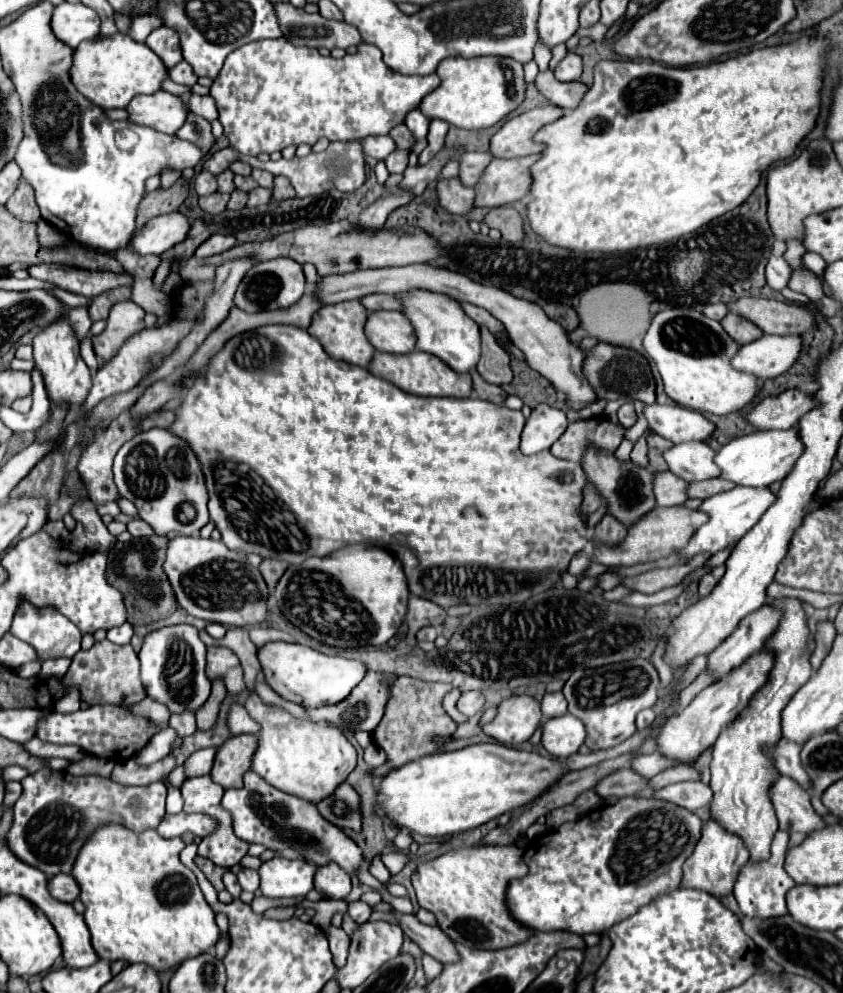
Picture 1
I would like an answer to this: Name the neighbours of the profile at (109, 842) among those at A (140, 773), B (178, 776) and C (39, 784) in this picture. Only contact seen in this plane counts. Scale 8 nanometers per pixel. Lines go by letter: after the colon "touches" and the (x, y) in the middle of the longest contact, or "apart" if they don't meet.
A: apart
B: apart
C: touches (101, 828)

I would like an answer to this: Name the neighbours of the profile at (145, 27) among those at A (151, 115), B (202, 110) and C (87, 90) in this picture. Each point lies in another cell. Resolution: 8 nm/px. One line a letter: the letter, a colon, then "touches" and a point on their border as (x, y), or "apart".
A: apart
B: apart
C: touches (135, 39)

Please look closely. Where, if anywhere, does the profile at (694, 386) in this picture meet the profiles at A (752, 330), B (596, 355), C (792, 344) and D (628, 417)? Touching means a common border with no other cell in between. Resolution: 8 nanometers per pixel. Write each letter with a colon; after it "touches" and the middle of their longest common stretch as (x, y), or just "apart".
A: touches (728, 333)
B: touches (649, 359)
C: touches (741, 370)
D: apart

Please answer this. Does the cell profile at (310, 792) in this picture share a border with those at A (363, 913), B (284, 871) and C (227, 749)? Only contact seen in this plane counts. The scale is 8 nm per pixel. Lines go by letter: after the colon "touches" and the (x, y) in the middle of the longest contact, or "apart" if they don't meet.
A: apart
B: apart
C: touches (255, 751)

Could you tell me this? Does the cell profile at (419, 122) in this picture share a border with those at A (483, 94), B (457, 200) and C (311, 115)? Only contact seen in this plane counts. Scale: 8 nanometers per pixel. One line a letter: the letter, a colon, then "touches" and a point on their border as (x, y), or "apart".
A: touches (423, 114)
B: apart
C: touches (409, 112)

